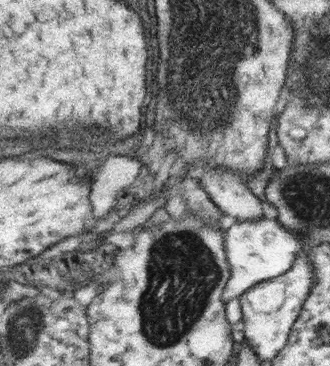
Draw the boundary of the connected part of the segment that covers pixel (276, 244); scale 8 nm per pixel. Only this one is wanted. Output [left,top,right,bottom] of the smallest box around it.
[224,218,306,300]

